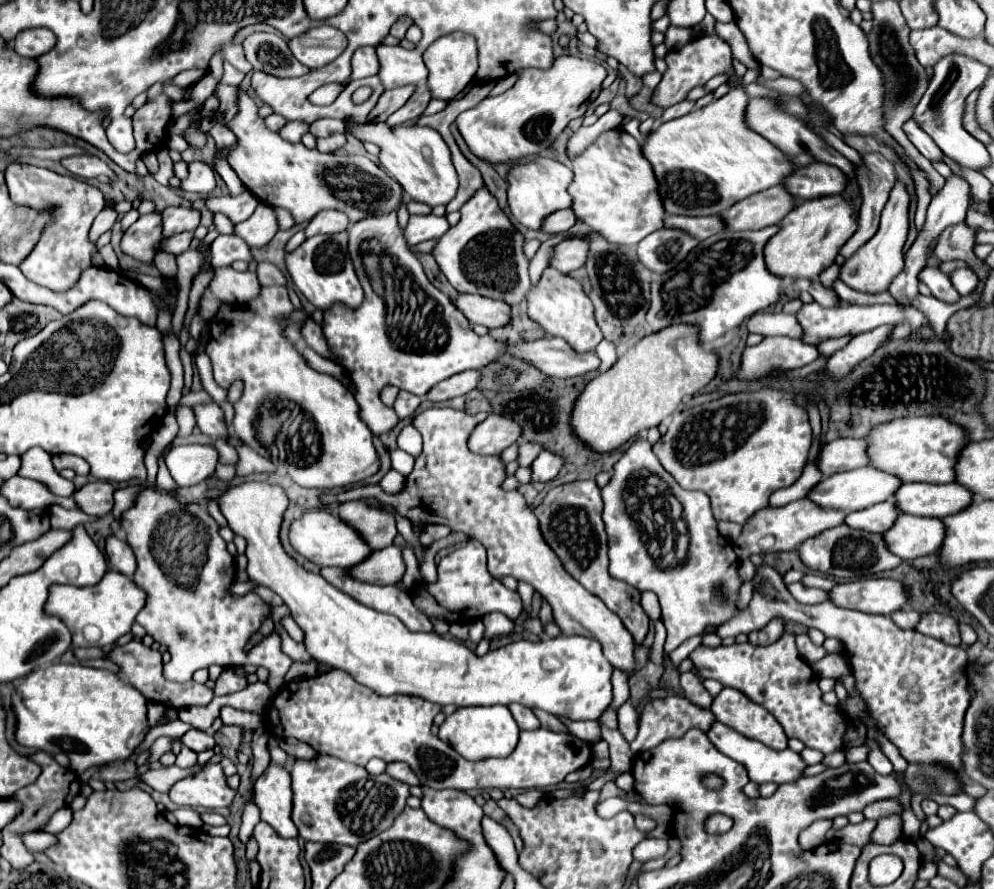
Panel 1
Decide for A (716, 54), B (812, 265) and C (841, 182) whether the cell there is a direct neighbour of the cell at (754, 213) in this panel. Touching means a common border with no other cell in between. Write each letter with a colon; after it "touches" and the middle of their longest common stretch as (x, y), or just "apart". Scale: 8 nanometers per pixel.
A: apart
B: touches (787, 213)
C: touches (790, 192)

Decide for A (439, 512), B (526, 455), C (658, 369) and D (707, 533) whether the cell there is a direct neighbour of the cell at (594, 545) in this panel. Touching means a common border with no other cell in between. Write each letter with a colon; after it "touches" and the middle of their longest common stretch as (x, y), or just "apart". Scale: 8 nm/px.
A: touches (579, 582)
B: apart
C: apart
D: touches (608, 566)

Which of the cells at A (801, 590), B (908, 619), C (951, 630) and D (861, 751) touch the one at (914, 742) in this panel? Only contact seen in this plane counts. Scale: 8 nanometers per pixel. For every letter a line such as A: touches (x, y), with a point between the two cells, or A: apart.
A: touches (802, 602)
B: touches (899, 626)
C: touches (936, 638)
D: apart

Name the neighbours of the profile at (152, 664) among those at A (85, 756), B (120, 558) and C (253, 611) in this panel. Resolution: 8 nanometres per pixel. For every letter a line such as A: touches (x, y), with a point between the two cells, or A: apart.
A: touches (133, 685)
B: apart
C: touches (172, 680)

